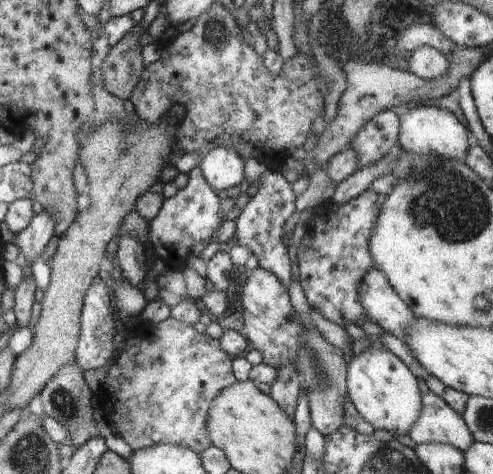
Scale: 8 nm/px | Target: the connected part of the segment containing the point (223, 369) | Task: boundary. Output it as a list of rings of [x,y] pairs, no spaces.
[[[171,316],[158,325],[149,326],[143,333],[124,336],[120,354],[111,363],[104,381],[103,415],[113,425],[133,451],[156,445],[175,444],[196,451],[199,455],[210,445],[208,410],[217,394],[236,382],[232,358],[220,347],[218,339],[198,333],[193,325],[186,325]]]

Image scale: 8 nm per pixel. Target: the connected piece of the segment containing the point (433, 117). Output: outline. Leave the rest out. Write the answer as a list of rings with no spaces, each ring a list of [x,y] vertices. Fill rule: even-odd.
[[[422,102],[412,105],[410,112],[399,120],[398,146],[405,153],[418,154],[418,156],[436,154],[440,158],[452,158],[458,162],[465,162],[466,154],[468,154],[473,140],[470,131],[460,123],[460,120],[452,112]]]

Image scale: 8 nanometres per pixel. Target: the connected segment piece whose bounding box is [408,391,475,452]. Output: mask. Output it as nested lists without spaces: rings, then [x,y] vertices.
[[[424,392],[422,410],[412,426],[408,441],[413,446],[417,444],[450,444],[462,452],[466,452],[474,437],[470,434],[464,419],[456,410],[452,410],[441,396],[434,392]]]

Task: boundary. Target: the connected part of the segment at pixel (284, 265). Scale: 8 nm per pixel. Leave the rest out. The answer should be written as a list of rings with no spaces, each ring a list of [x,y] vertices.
[[[257,159],[245,161],[245,178],[250,180],[250,183],[259,180],[261,185],[258,192],[249,200],[241,214],[235,219],[236,232],[232,240],[235,244],[246,246],[251,254],[255,254],[258,258],[259,266],[274,273],[278,282],[284,288],[289,289],[293,280],[291,279],[290,258],[282,239],[282,233],[286,220],[295,211],[296,195],[292,190],[292,184],[286,181],[282,173],[278,173],[276,170],[268,170],[266,165],[261,164]]]

